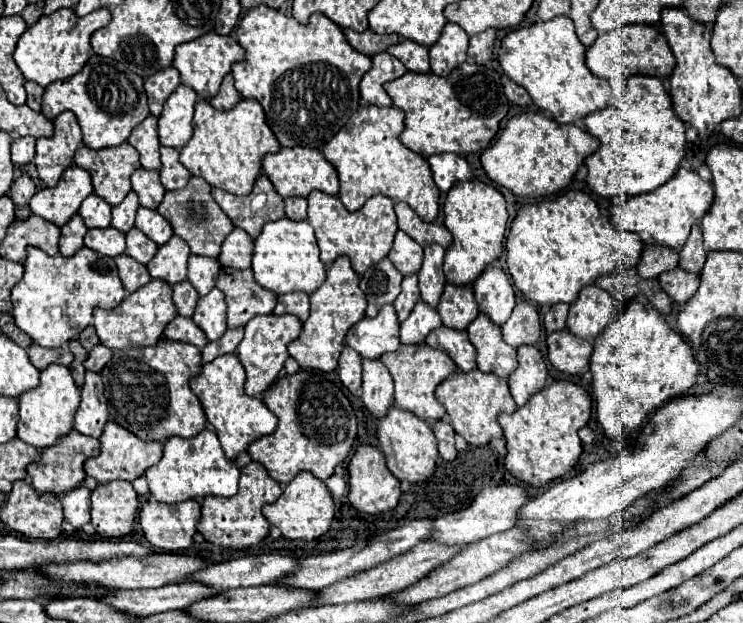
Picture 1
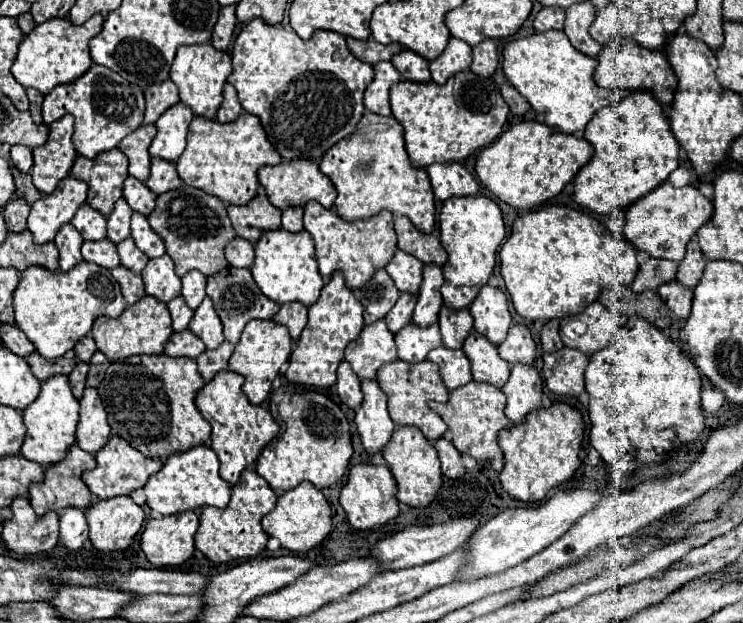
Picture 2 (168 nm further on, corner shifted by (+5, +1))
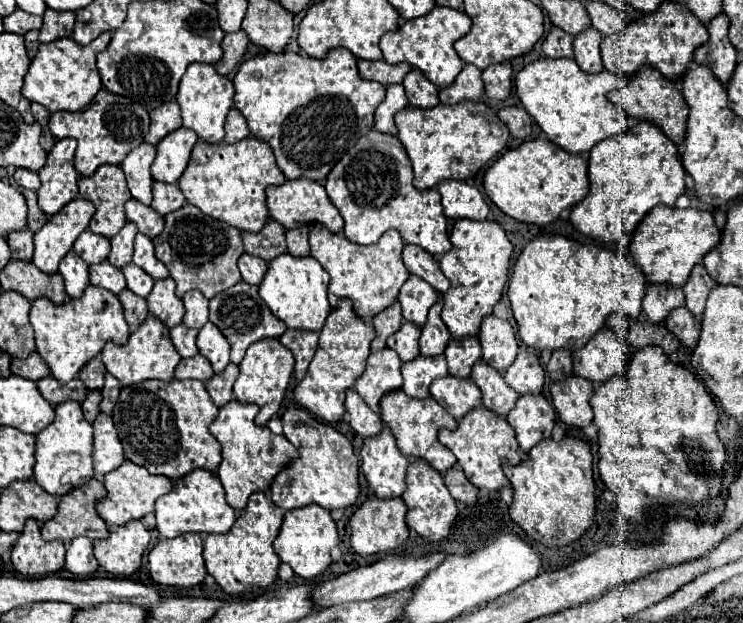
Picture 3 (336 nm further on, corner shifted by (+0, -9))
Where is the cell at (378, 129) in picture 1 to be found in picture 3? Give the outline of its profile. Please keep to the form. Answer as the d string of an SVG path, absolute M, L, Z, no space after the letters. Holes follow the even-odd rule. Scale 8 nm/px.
M371 129L331 169L325 179L325 191L345 219L345 237L351 243L373 245L385 231L397 229L405 243L419 245L431 255L443 255L451 251L453 245L447 237L447 217L441 209L441 195L435 189L419 191L411 181L413 169L401 141Z

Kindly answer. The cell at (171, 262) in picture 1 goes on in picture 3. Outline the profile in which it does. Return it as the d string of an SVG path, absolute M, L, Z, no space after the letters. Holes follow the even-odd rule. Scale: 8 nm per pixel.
M171 277L155 281L153 291L147 297L149 313L155 315L167 329L173 329L181 323L185 315L183 301L175 295L175 281Z

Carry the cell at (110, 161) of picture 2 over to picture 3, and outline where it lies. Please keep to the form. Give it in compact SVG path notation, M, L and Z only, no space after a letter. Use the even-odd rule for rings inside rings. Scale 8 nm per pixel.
M103 165L91 177L79 179L79 195L95 205L89 229L111 239L127 223L123 205L131 199L123 171L117 165Z

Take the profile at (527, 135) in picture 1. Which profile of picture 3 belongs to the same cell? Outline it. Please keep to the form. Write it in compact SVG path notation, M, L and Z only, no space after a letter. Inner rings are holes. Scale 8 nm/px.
M531 139L517 149L499 157L485 173L483 187L487 197L509 217L531 223L549 225L567 207L575 207L589 193L587 161L581 155L567 153L551 141Z

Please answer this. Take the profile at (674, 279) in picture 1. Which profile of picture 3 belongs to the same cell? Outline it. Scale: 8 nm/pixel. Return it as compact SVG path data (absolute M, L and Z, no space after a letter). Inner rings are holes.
M679 307L677 311L671 311L665 325L685 347L693 349L697 345L701 323L691 315L691 311L687 311L687 307Z

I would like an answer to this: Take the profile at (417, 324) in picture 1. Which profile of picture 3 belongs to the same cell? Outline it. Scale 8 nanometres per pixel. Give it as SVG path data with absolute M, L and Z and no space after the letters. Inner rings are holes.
M439 355L439 359L415 359L415 363L403 363L403 391L413 397L413 399L425 399L429 397L429 385L447 375L447 361L443 359L443 355Z

